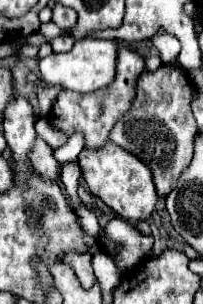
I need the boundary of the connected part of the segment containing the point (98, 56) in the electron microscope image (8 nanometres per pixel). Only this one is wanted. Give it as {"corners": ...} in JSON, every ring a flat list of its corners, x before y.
{"corners":[[83,39,75,41,73,49,67,53,53,53,45,59,41,59,41,83,37,87,37,93,43,91,43,85,61,85,63,89,79,91,79,93,89,93,101,87,107,87,115,79,115,69,117,69,117,51,119,45,115,41,105,41,105,39]]}

